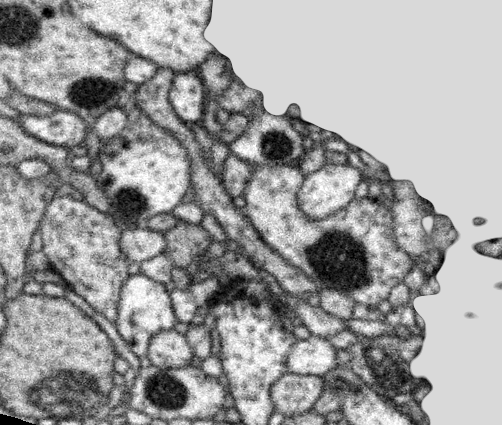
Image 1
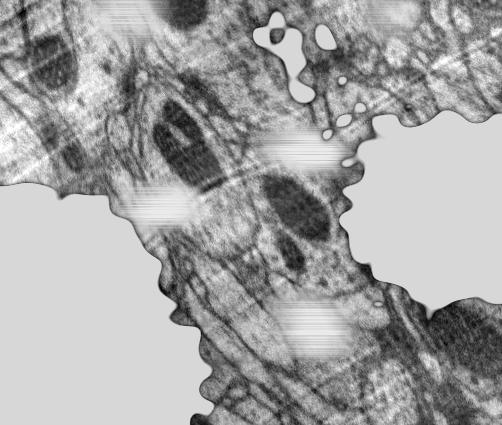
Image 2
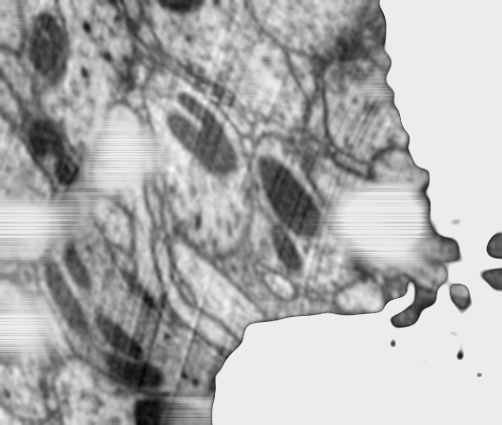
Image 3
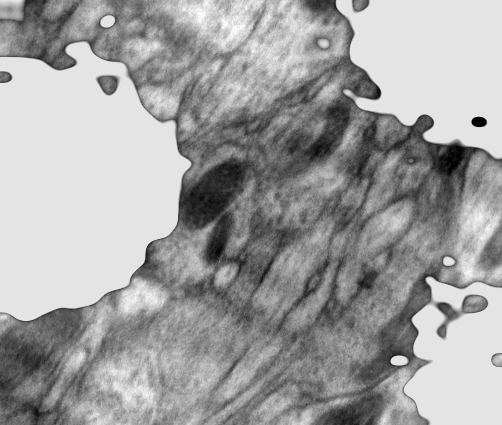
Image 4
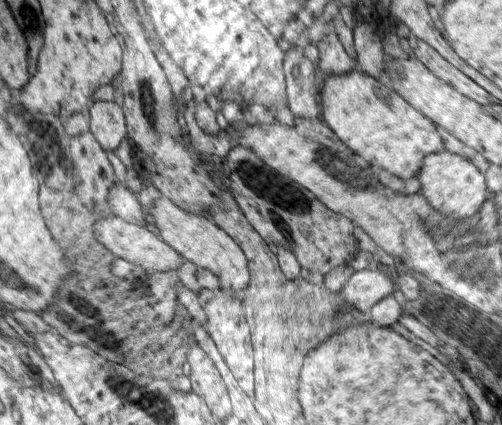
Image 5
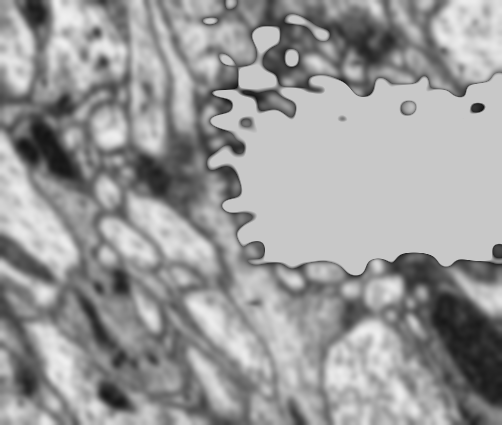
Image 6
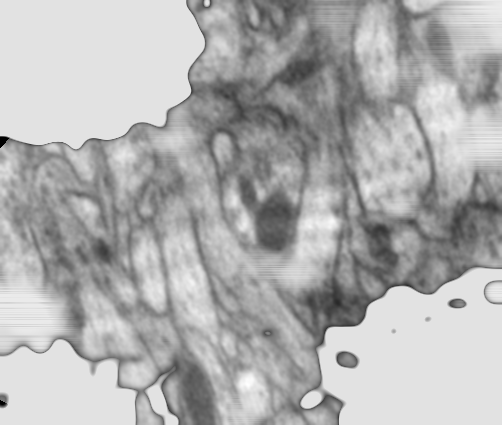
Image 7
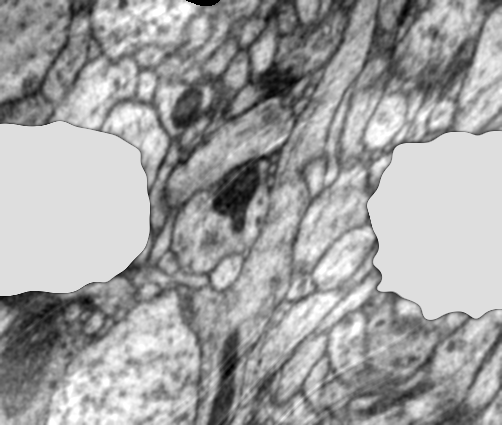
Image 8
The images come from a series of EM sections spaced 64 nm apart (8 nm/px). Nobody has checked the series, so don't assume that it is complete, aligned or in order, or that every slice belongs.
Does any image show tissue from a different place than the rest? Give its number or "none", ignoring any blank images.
1

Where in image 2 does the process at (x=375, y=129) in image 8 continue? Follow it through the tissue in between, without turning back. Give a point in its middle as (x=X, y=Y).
(x=118, y=132)

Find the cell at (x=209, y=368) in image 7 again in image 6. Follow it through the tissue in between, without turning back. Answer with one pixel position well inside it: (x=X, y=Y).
(x=107, y=192)

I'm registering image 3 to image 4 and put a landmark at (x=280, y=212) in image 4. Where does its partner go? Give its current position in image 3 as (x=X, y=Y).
(x=220, y=213)

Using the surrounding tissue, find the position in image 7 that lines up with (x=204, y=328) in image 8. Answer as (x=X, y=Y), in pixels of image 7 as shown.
(x=195, y=100)

